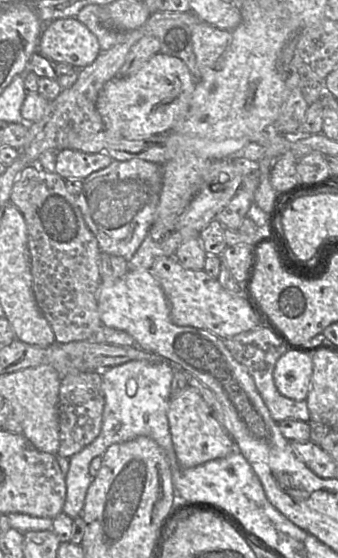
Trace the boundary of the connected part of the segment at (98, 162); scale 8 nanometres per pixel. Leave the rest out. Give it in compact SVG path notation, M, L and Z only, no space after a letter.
M66 148L56 154L55 172L64 179L84 179L107 167L113 159L104 153L85 153Z

